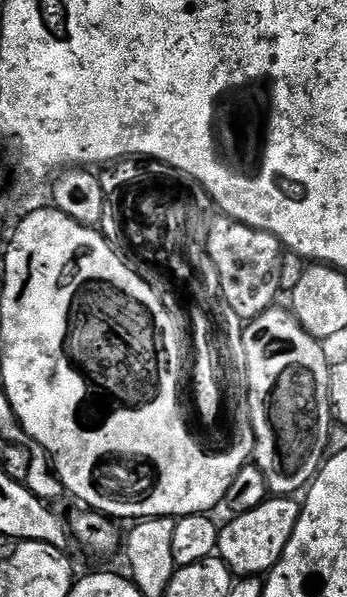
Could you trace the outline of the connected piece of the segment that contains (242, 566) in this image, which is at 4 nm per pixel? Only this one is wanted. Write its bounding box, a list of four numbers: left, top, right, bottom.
[217,496,302,578]

